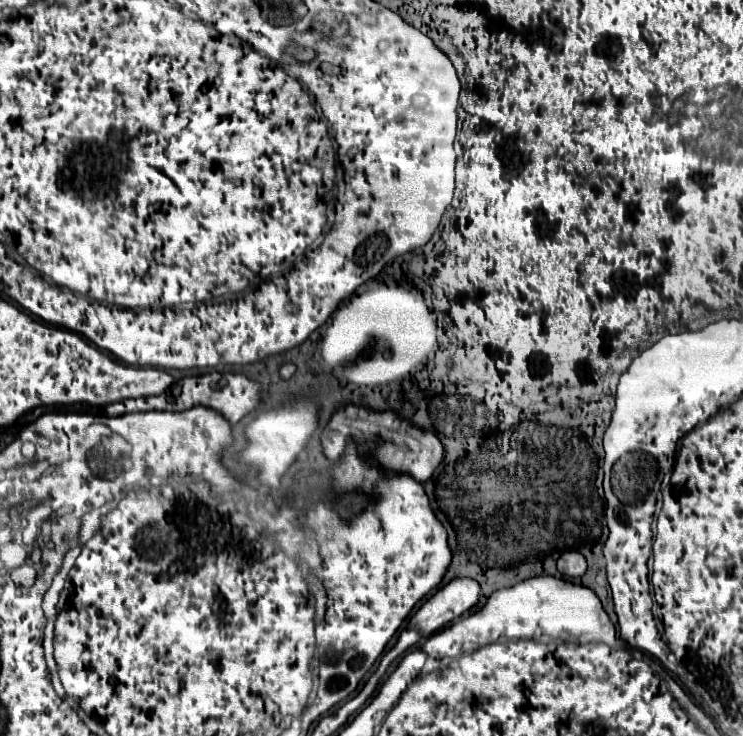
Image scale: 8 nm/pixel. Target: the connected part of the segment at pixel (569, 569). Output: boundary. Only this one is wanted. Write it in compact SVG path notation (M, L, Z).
M565 551L557 561L557 569L565 577L581 577L587 571L587 563L579 551Z

